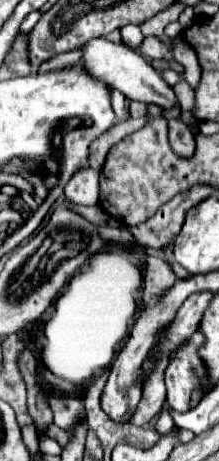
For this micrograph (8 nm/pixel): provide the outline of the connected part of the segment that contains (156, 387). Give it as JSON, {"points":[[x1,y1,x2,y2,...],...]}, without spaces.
{"points":[[161,357,157,369,151,371,151,375,149,375,145,387,143,387,143,397,141,397,133,417,129,419,129,423,143,427,163,409,165,399,167,399,167,389,165,389,165,383,163,383,163,371,165,371,167,363,169,363,169,357]]}

